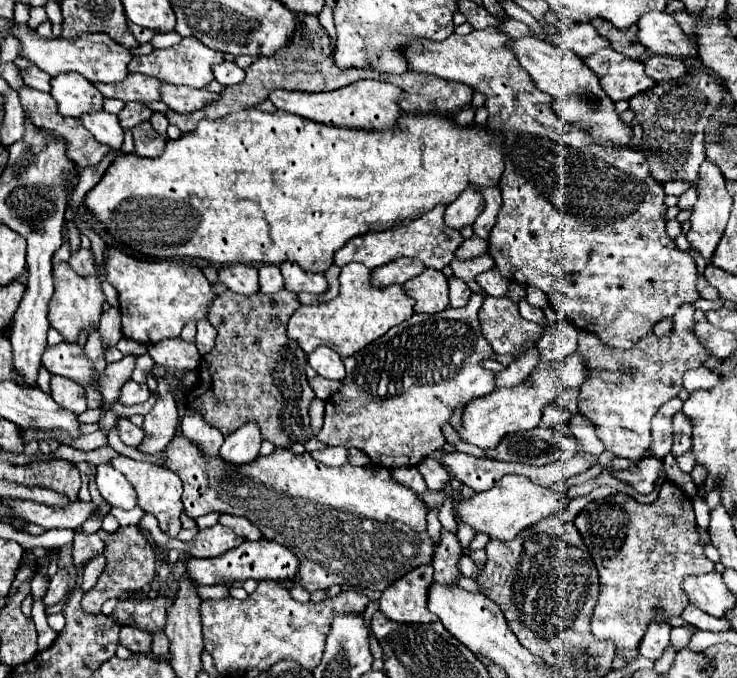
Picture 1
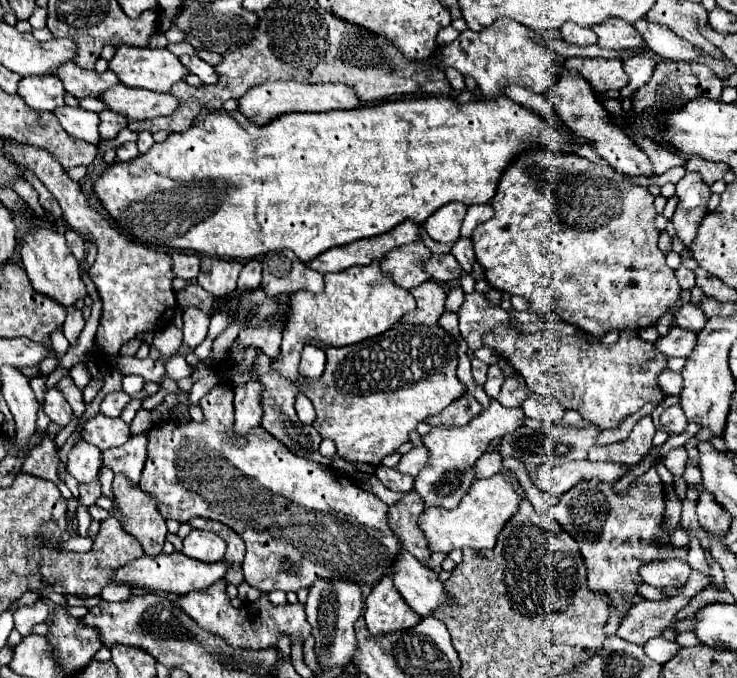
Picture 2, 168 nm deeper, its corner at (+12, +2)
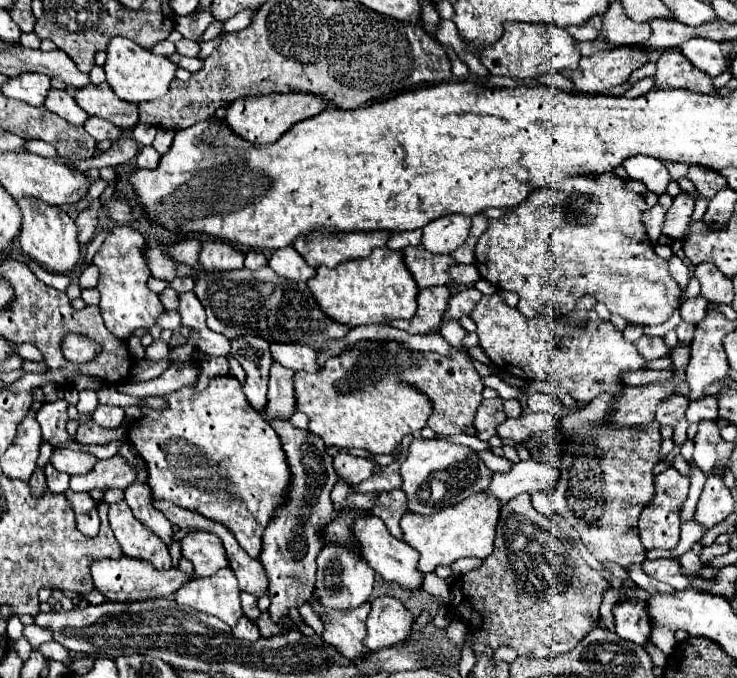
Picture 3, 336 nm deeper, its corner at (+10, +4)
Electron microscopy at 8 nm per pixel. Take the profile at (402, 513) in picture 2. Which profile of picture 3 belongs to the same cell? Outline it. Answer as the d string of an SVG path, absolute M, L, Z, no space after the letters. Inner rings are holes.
M402 490L378 492L372 514L384 520L386 528L390 530L390 534L394 538L402 538L400 518L402 518L402 514L406 514L406 494Z

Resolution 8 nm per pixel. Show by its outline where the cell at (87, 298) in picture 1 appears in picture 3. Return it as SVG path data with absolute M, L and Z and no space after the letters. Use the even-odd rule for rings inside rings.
M20 198L16 200L22 210L22 228L18 234L18 242L22 248L22 254L38 262L42 268L62 274L74 268L74 264L80 258L80 246L78 246L78 230L76 222L62 210L50 204L44 204L36 198Z

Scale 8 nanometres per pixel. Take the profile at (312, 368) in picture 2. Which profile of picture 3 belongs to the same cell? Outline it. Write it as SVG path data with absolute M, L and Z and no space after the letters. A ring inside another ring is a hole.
M270 344L272 356L278 364L290 370L306 370L306 372L318 372L316 368L316 350L310 346L300 344Z

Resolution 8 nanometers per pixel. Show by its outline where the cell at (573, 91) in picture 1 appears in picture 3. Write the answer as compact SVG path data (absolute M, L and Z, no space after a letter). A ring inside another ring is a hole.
M634 156L624 162L624 168L632 180L642 182L650 192L658 196L662 196L666 192L666 186L670 184L670 174L666 166L654 158Z

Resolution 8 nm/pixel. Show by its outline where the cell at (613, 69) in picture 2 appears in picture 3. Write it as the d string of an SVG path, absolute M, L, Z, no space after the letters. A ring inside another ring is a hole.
M618 46L580 58L580 66L576 70L564 70L562 74L574 82L578 92L602 94L608 88L626 82L634 70L646 64L646 60L646 48Z

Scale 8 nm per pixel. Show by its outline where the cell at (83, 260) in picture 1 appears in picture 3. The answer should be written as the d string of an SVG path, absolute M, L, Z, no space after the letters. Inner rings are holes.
M94 198L90 202L90 206L86 210L80 212L80 216L76 218L76 226L78 226L78 242L84 246L92 240L92 236L96 234L98 228L98 210L100 210L100 200Z

